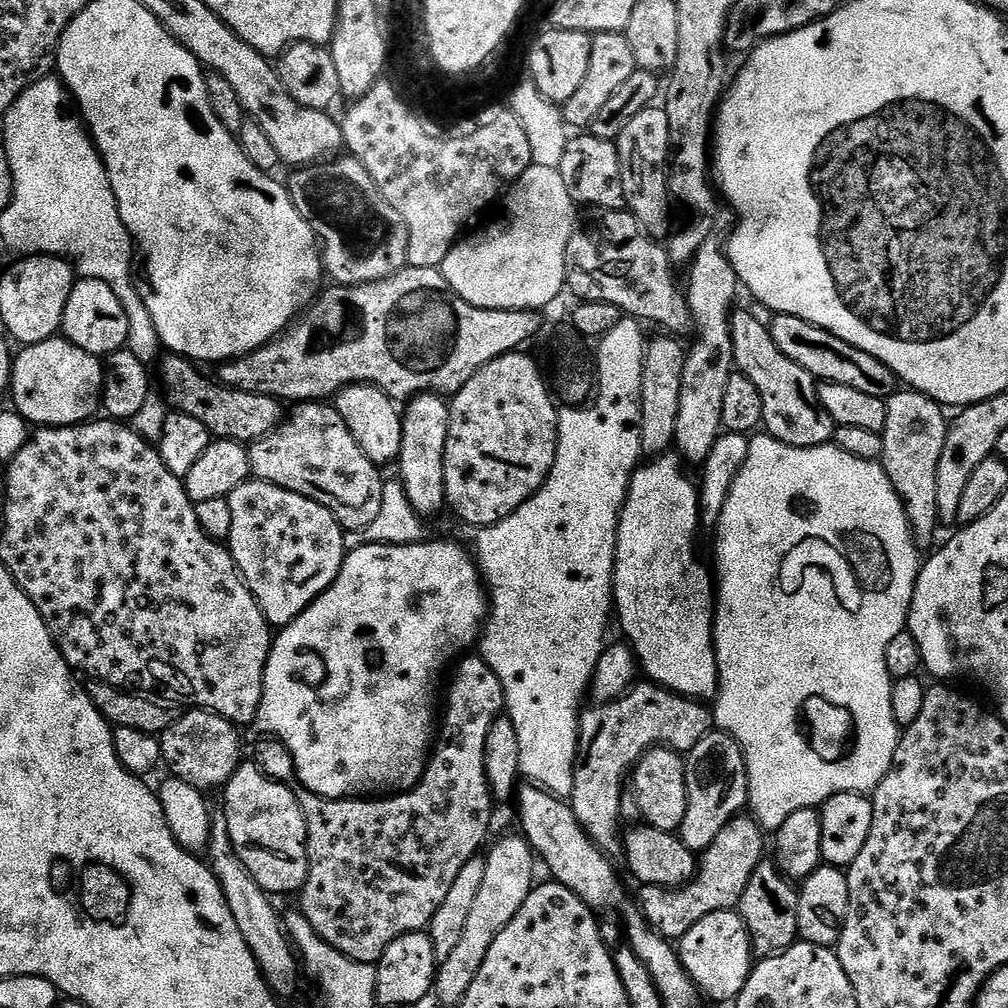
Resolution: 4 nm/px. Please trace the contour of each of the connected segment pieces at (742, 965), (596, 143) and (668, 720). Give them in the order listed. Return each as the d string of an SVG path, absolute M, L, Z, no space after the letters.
M739 911L715 912L702 922L690 926L678 942L680 964L688 972L688 977L696 983L697 989L712 1000L735 1001L737 994L746 986L754 967L752 939Z
M576 134L569 139L566 146L566 154L562 154L560 163L562 182L566 182L566 190L570 190L570 198L578 206L584 204L588 210L599 210L602 212L619 212L625 207L624 187L622 186L622 158L616 149L616 141L598 138L591 134Z
M640 682L631 688L626 695L612 701L611 704L596 704L585 711L580 718L580 750L574 772L574 786L570 803L578 822L586 834L603 852L616 854L622 848L622 821L620 803L630 777L642 757L652 748L671 748L673 752L687 754L702 742L714 730L714 712L707 703L689 700L668 688L662 688L651 682Z

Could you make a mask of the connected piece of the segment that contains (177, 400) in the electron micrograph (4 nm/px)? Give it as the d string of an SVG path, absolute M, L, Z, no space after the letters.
M168 354L159 361L160 368L160 384L162 395L169 405L175 411L182 414L190 414L190 418L198 418L198 422L202 422L202 426L206 426L206 430L210 430L213 437L222 440L238 440L241 444L248 446L257 440L261 440L263 436L269 436L271 432L276 431L280 427L286 416L286 408L281 401L274 396L263 396L262 394L250 394L243 392L237 388L228 388L224 384L212 380L208 376L203 376L199 372L197 365L189 360L186 356L178 356Z

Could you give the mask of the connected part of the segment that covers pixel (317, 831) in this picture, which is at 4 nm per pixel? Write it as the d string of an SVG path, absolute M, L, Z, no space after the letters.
M465 655L455 668L456 677L448 692L448 713L444 716L444 725L441 728L439 725L438 739L430 753L424 777L406 792L387 798L331 800L314 794L300 781L292 752L282 741L264 738L256 748L254 760L260 765L260 771L291 790L306 818L308 877L298 893L298 911L325 942L334 946L334 950L359 964L375 965L390 942L411 932L425 931L434 914L438 914L438 906L442 906L446 894L450 894L450 886L454 886L454 878L458 878L462 866L485 847L484 839L492 824L494 807L486 778L486 738L490 738L490 730L505 711L504 687L498 674L494 674L479 655Z

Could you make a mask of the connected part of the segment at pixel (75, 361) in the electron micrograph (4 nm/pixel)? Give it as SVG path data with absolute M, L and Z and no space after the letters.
M63 338L30 344L19 351L12 362L10 400L16 403L13 404L15 411L29 425L65 428L91 421L97 415L104 394L104 365L101 357L86 354L86 350Z

